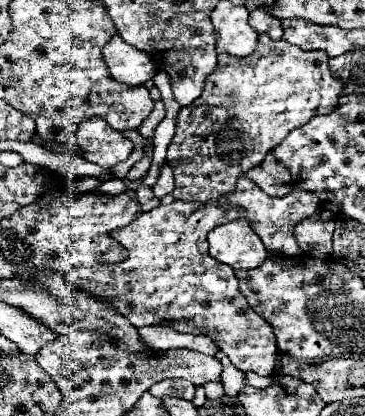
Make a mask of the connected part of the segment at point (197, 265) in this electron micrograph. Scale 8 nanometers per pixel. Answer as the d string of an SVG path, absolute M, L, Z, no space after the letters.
M241 176L237 182L237 190L233 194L227 194L219 198L217 202L209 204L189 204L175 200L169 206L157 206L151 212L139 214L133 224L111 230L109 234L127 248L129 258L118 264L102 265L99 268L78 268L64 274L69 283L79 283L83 292L89 292L93 296L101 296L105 302L113 304L123 316L131 320L133 326L143 328L143 326L169 326L177 332L191 332L191 334L205 334L213 342L217 342L219 350L223 350L229 360L243 372L255 372L259 376L271 376L275 368L275 358L277 358L277 344L271 326L253 310L247 306L243 294L237 288L237 277L234 270L225 264L217 262L211 258L209 244L207 244L207 234L231 220L247 218L253 226L253 230L259 234L263 240L265 248L275 254L285 254L285 256L297 256L299 246L293 236L293 228L297 222L305 220L319 208L319 198L311 192L301 192L301 190L291 190L285 198L271 198L257 184L253 184L247 176Z

